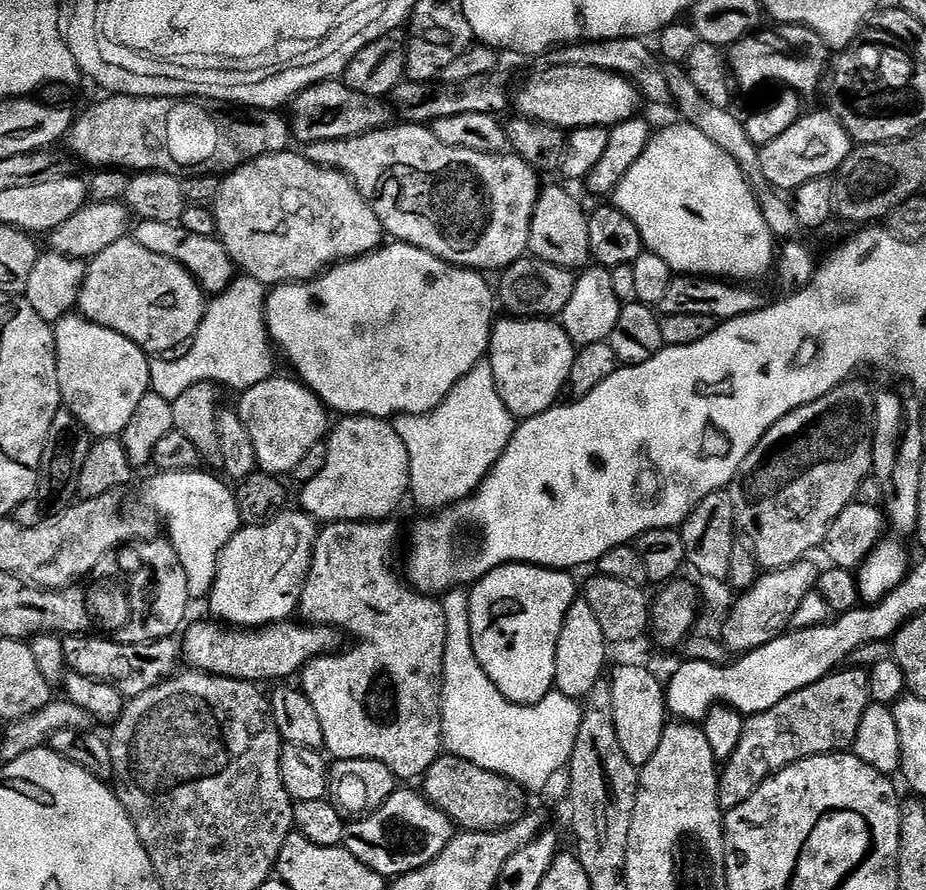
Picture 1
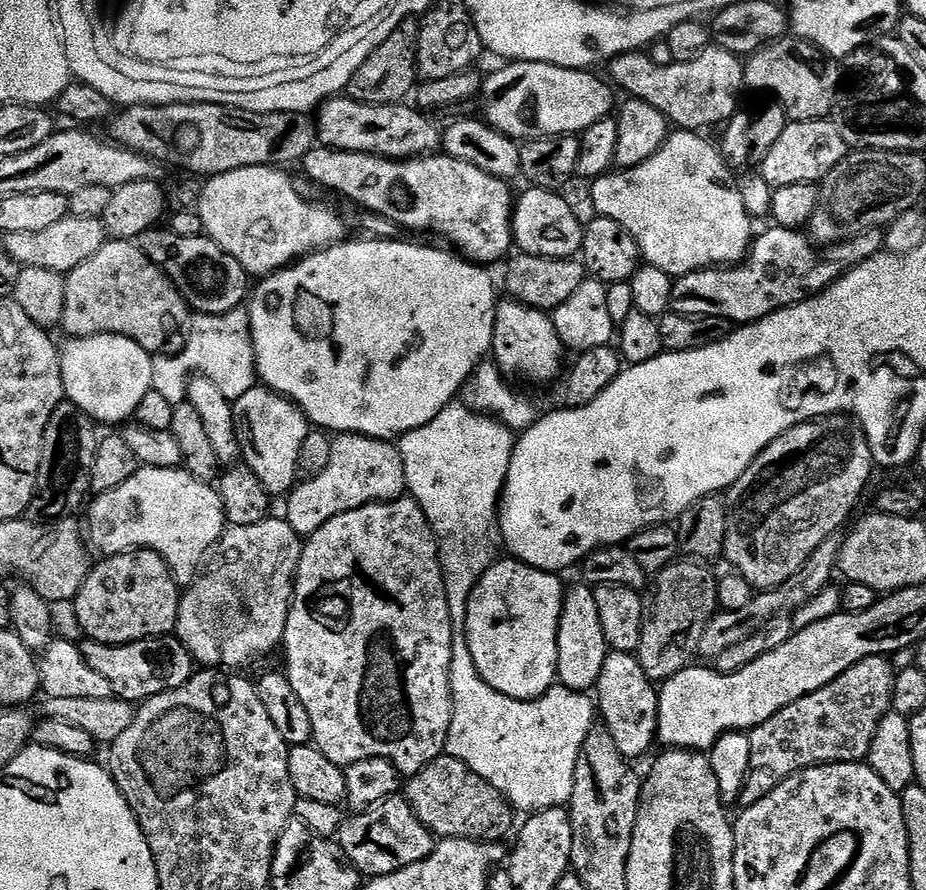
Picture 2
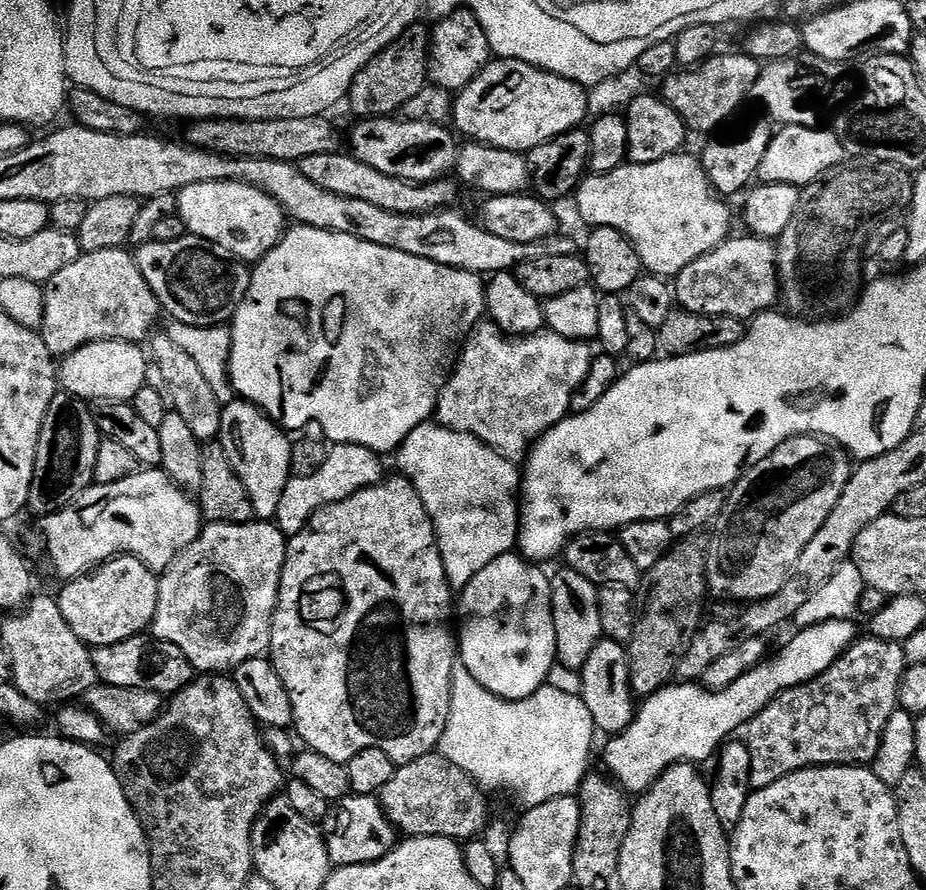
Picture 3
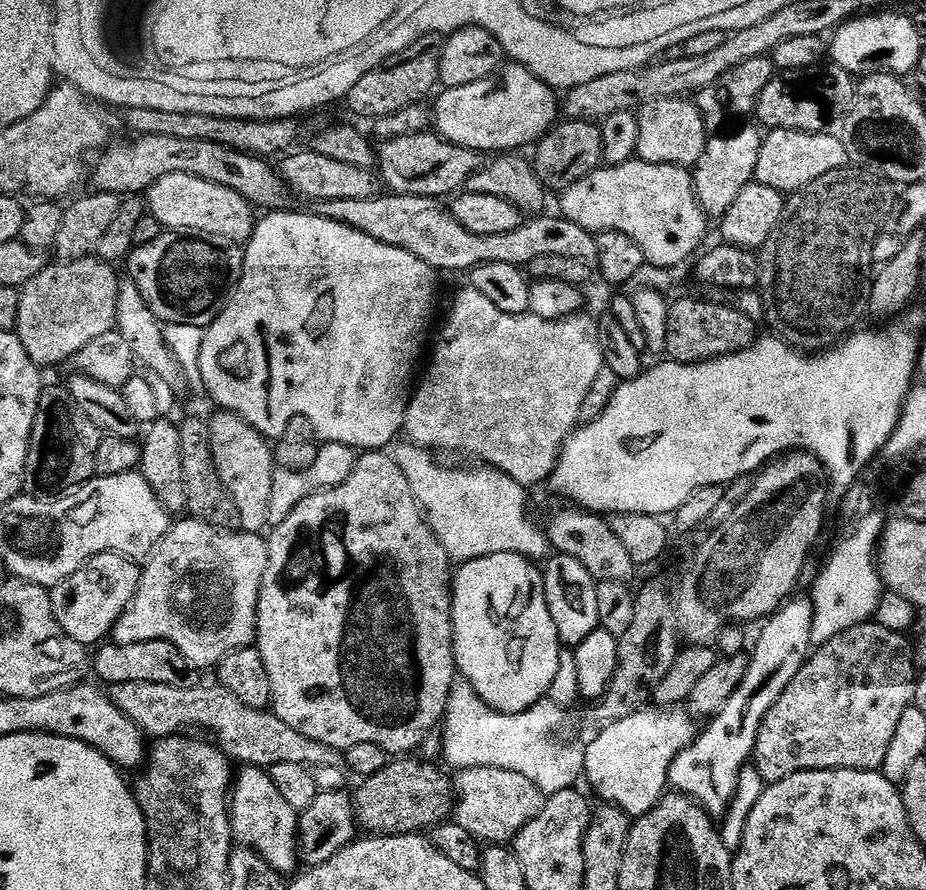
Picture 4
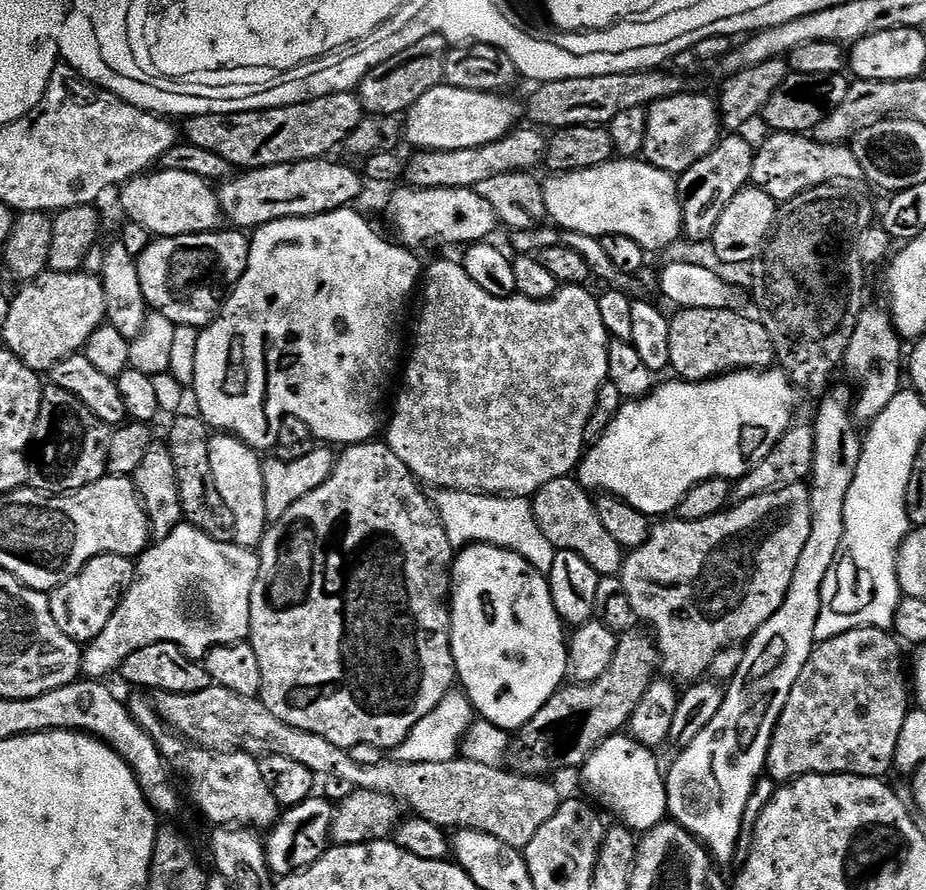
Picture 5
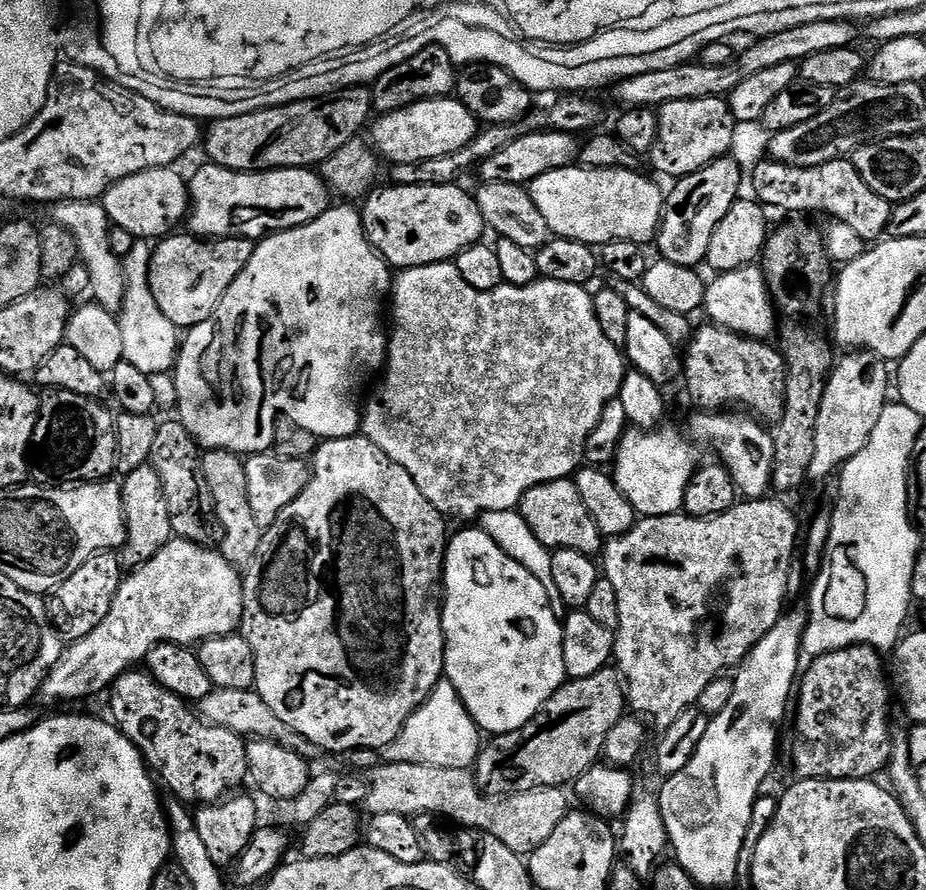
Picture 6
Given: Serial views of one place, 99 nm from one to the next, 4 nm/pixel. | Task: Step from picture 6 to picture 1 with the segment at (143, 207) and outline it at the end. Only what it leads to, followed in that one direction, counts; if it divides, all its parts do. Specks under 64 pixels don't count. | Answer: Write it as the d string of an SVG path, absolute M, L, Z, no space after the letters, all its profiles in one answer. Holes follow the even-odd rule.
M295 150L263 156L252 160L249 164L244 164L235 172L227 173L220 185L220 193L217 194L214 211L216 214L216 236L226 246L233 264L243 275L258 278L258 282L262 282L265 286L296 284L300 280L313 280L321 272L326 272L329 268L344 263L345 260L357 260L359 256L367 256L368 253L376 251L377 248L381 247L383 240L380 239L385 239L386 236L383 226L374 214L372 205L366 198L362 198L362 194L354 186L354 182L349 176L335 172L333 168L322 168Z

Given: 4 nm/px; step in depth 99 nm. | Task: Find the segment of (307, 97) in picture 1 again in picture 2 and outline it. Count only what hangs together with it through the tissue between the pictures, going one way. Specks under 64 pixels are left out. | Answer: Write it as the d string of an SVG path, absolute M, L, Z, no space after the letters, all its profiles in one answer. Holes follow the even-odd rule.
M341 94L320 105L314 116L314 125L319 143L335 152L361 152L391 160L413 160L416 156L435 153L441 147L442 132L439 127L436 129L432 120L435 119L408 102L367 104Z

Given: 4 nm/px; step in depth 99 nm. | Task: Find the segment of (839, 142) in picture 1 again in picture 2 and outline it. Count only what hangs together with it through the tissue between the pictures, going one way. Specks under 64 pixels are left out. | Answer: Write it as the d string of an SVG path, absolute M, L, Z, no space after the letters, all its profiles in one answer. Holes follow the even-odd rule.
M831 119L811 120L810 122L790 122L782 130L778 142L770 146L766 158L760 161L758 173L773 188L794 186L795 184L816 184L838 162L842 162L850 149L842 134L832 125Z

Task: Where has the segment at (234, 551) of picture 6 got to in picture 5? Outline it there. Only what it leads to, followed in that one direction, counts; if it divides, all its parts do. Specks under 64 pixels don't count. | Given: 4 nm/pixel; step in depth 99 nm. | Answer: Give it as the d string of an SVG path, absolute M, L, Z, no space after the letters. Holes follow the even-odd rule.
M212 434L208 437L210 474L226 510L230 510L232 519L232 540L238 546L259 549L262 538L268 530L266 518L266 492L262 486L262 456L257 449L242 442L237 436Z

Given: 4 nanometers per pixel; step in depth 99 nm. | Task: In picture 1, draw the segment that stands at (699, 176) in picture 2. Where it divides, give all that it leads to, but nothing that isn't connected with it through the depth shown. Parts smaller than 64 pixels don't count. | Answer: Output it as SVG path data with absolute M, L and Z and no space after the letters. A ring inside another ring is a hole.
M687 122L681 124L672 124L669 128L664 128L653 135L652 141L646 146L646 150L642 150L642 158L638 158L638 162L634 162L634 166L630 166L630 171L626 174L626 178L622 178L622 182L618 182L616 191L610 197L611 203L618 210L622 210L622 214L626 214L626 218L630 218L630 222L634 222L634 226L638 226L638 234L642 234L642 242L645 249L654 254L658 254L658 258L662 258L662 262L666 262L672 267L673 273L683 274L686 276L707 276L709 278L719 278L729 282L756 282L759 276L764 276L768 271L773 271L774 265L778 260L778 240L772 235L770 226L766 224L766 218L762 214L760 204L756 200L752 188L747 182L747 178L743 176L742 170L739 169L739 163L726 154L726 151L710 142L701 131L696 130L694 126Z

